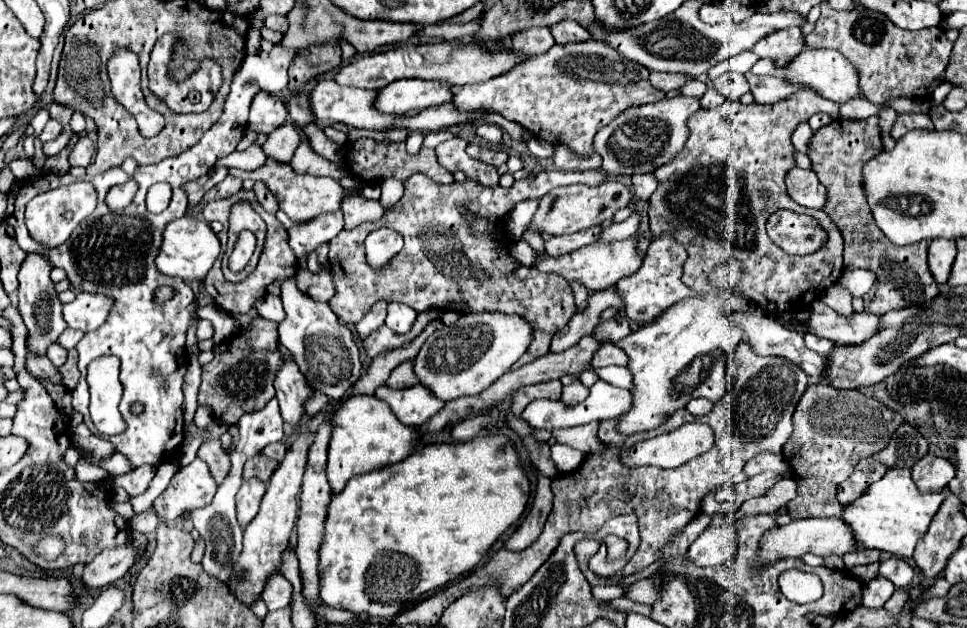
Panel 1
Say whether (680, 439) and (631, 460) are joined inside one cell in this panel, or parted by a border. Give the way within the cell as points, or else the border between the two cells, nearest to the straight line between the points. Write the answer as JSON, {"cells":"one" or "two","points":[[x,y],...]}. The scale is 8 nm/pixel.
{"cells":"one","points":[[660,444]]}

